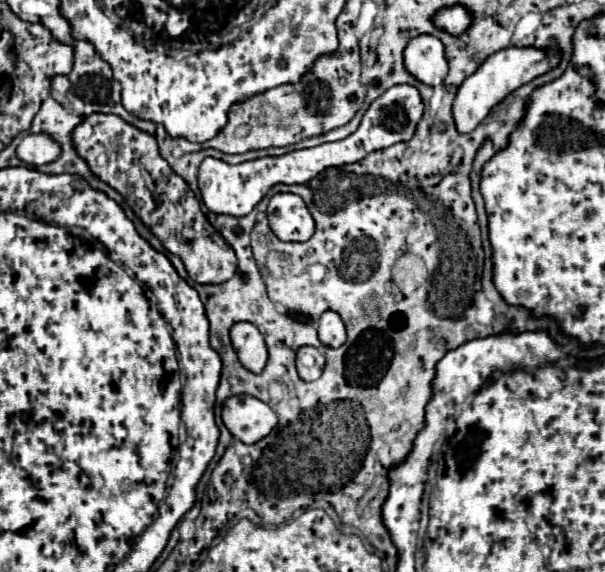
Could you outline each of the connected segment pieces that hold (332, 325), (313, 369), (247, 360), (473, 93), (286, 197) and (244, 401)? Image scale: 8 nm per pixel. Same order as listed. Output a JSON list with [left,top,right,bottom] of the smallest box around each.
[[318,311,346,347],[296,347,324,381],[230,323,268,373],[454,47,560,133],[268,193,314,241],[222,395,278,445]]

